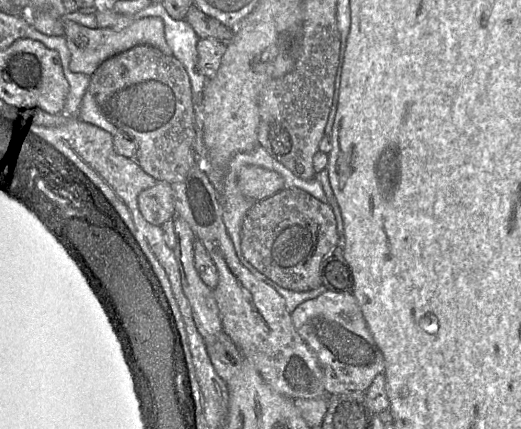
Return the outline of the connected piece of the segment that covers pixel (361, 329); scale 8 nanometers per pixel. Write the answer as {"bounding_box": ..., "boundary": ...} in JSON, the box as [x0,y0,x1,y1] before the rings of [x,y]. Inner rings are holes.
{"bounding_box":[291,290,384,395],"boundary":[[[327,290],[298,305],[291,312],[297,333],[316,354],[323,371],[327,395],[365,392],[374,378],[383,374],[384,357],[364,319],[356,298],[350,293]]]}

